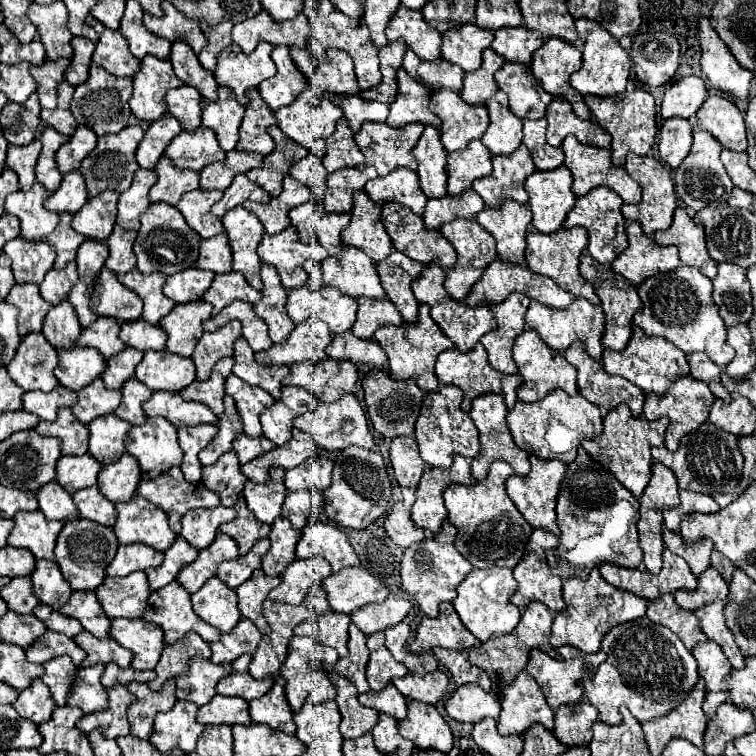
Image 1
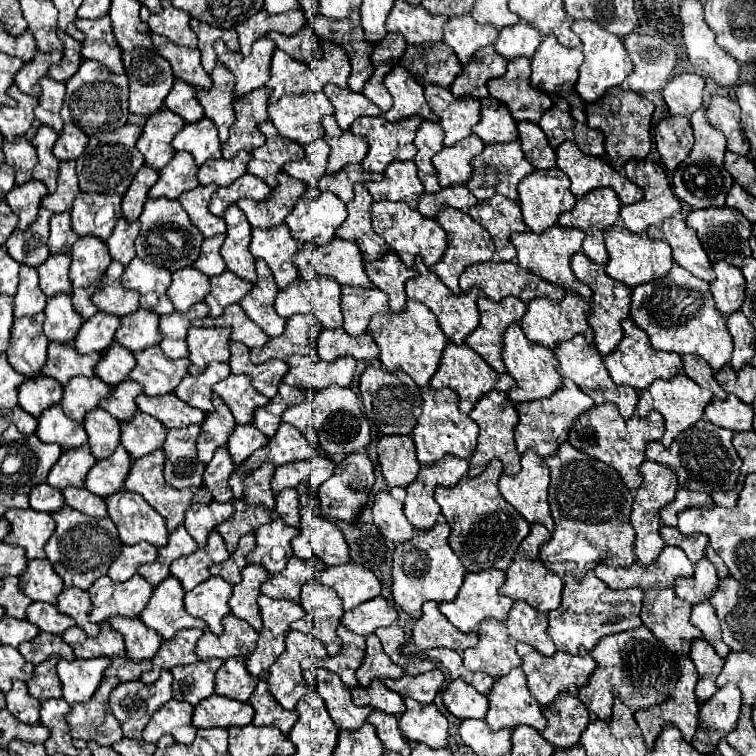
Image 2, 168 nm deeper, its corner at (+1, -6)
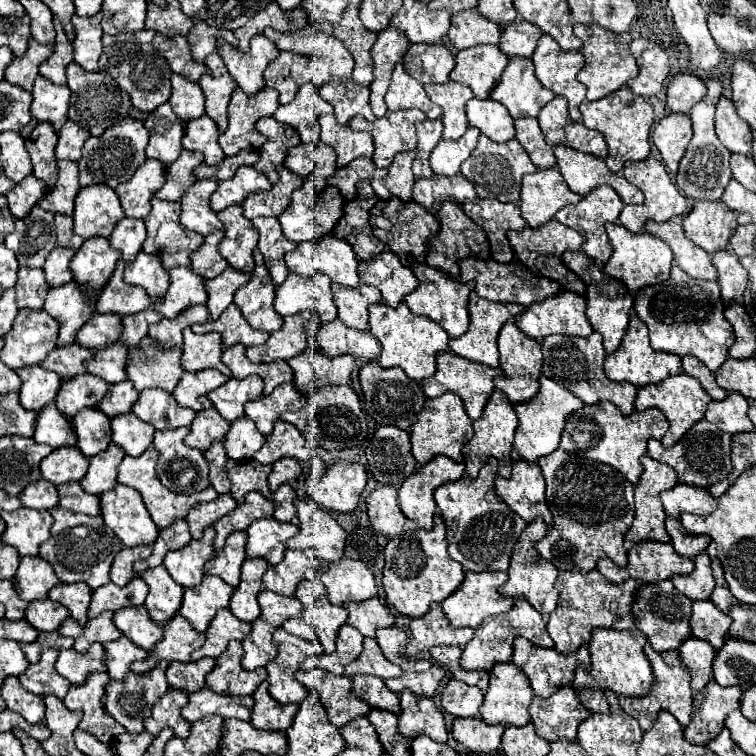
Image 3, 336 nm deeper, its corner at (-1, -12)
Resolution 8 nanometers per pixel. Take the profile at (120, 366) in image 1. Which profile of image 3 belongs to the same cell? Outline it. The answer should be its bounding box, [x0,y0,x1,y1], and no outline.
[86,342,128,384]

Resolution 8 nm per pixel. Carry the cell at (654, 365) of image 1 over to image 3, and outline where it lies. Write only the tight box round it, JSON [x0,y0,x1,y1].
[604,314,680,388]

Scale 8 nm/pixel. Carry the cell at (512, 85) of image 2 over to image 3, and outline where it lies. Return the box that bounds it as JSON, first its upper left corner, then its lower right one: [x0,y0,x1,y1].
[490,58,554,118]

